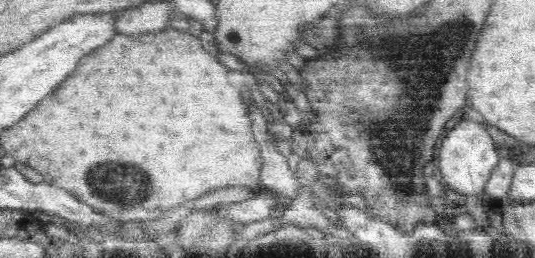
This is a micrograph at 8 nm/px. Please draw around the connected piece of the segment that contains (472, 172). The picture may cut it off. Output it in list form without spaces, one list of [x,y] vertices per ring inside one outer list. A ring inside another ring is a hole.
[[[470,112],[466,117],[460,117],[455,127],[451,129],[441,142],[438,142],[440,153],[438,170],[443,180],[456,192],[466,195],[483,197],[482,187],[490,172],[498,163],[498,152],[494,148],[494,141],[484,127],[483,118]]]

